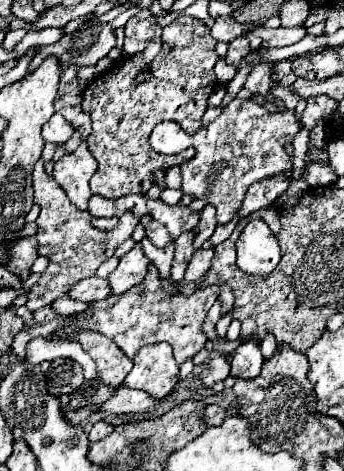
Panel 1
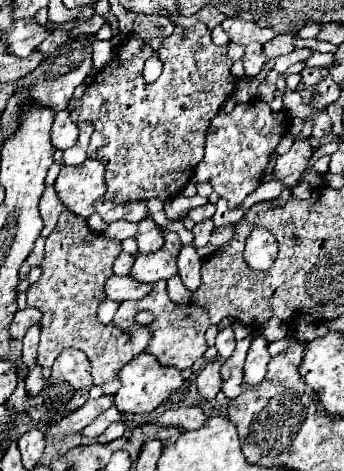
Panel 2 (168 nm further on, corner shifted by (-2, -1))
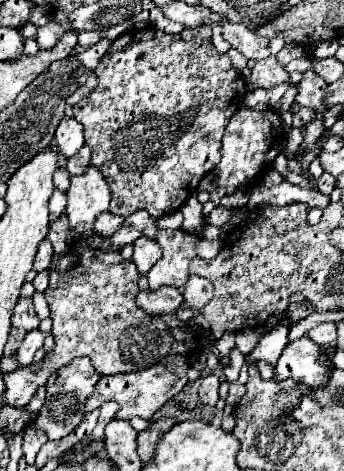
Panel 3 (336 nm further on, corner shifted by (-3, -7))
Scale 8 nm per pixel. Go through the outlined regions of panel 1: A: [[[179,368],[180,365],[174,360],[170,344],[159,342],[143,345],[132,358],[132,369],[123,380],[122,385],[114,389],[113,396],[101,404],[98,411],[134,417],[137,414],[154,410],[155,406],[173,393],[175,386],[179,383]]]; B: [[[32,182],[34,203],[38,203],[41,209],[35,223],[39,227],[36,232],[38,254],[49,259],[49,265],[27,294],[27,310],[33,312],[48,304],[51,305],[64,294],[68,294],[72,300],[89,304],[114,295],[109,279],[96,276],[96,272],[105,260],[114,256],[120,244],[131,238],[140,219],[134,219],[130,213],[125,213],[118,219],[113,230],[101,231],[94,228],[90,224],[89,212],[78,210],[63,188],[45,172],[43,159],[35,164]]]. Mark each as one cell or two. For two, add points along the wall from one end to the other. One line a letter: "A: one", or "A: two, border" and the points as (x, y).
A: two, border (121, 385), (140, 389), (152, 399), (163, 400)
B: two, border (95, 275), (84, 277), (75, 283), (68, 293)

